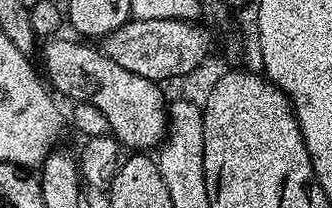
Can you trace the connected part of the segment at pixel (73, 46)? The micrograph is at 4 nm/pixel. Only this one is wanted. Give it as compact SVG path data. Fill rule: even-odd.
M51 37L44 42L47 43L44 47L42 44L41 71L46 82L56 92L59 90L61 94L68 95L71 101L86 101L97 105L97 109L101 109L101 113L105 113L109 120L111 134L124 148L135 153L151 149L147 147L158 148L167 134L169 107L168 100L163 100L163 91L159 88L162 86L156 80L137 77L137 73L121 69L121 65L117 65L117 61L109 61L109 57L105 57L98 46L88 45L74 38L71 38L72 40L63 38Z

